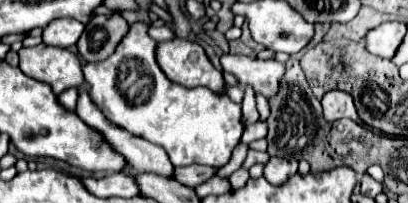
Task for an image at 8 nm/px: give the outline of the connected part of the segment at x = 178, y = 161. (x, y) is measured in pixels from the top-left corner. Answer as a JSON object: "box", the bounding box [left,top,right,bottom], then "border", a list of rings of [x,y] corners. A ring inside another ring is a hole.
{"box":[83,21,243,167],"border":[[[145,21],[131,23],[127,37],[123,37],[107,61],[83,65],[91,101],[111,123],[135,137],[161,145],[175,167],[193,163],[223,167],[243,135],[241,105],[233,103],[227,95],[215,95],[207,87],[189,91],[167,79],[155,61],[157,41],[147,31],[149,25]]]}

